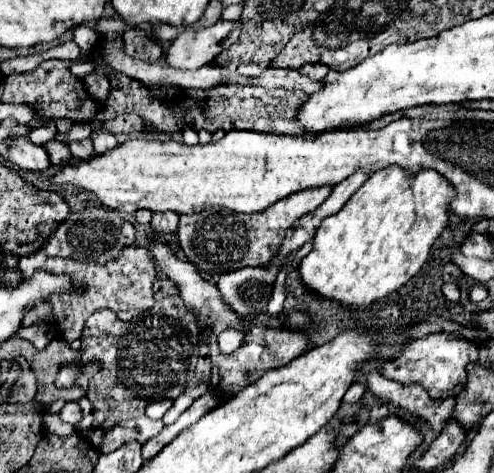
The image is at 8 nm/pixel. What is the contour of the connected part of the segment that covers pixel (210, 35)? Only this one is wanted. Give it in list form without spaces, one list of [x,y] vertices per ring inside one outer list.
[[[223,21],[203,31],[183,31],[167,53],[167,63],[175,69],[197,71],[205,63],[211,63],[223,49],[231,47],[243,31],[241,21]]]

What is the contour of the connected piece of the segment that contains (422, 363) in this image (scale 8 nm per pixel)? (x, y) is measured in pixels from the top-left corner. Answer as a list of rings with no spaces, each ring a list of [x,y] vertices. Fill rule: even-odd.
[[[433,333],[421,339],[409,339],[403,345],[403,353],[397,359],[381,361],[379,371],[387,379],[395,379],[399,383],[421,383],[431,399],[447,399],[455,397],[465,385],[465,367],[467,363],[477,361],[477,345],[469,339],[447,335],[447,333]]]

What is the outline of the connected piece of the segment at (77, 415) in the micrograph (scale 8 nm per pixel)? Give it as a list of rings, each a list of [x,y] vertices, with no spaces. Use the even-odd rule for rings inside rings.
[[[69,401],[69,403],[65,403],[65,407],[61,409],[61,413],[59,413],[59,417],[65,421],[65,423],[71,423],[71,425],[77,425],[79,421],[81,421],[81,409],[79,409],[79,405],[75,403],[75,401]]]

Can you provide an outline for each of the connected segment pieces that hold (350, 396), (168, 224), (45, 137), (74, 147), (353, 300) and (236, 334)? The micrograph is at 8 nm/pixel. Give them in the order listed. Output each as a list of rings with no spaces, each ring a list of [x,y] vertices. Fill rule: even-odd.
[[[353,383],[353,385],[347,389],[347,393],[345,393],[345,397],[343,397],[343,403],[357,403],[357,401],[363,397],[363,393],[365,393],[365,387],[359,385],[359,383]]]
[[[155,211],[151,219],[151,229],[155,233],[173,233],[177,231],[177,223],[179,217],[175,215],[175,211]]]
[[[55,123],[51,125],[45,125],[45,127],[39,127],[39,129],[33,129],[29,135],[27,135],[27,139],[33,143],[33,145],[43,145],[43,143],[47,143],[47,141],[51,141],[53,139],[53,135],[55,135]]]
[[[83,139],[83,141],[75,141],[75,143],[67,143],[67,145],[69,145],[69,149],[71,149],[71,153],[73,153],[75,159],[89,161],[89,159],[93,159],[93,157],[97,155],[95,149],[93,149],[93,141],[91,141],[91,139]]]
[[[395,165],[395,167],[385,167],[385,169],[381,169],[381,171],[375,171],[375,173],[355,191],[355,195],[343,205],[343,209],[341,209],[339,213],[335,213],[335,215],[329,215],[329,217],[321,223],[321,227],[317,229],[317,233],[315,233],[315,237],[313,237],[313,251],[311,251],[307,257],[303,257],[303,261],[301,261],[301,265],[299,265],[303,283],[305,283],[309,289],[313,289],[315,293],[319,293],[319,295],[323,295],[323,297],[327,297],[327,299],[337,299],[337,301],[347,303],[347,305],[351,305],[351,307],[365,307],[365,305],[369,305],[371,301],[389,295],[391,291],[403,287],[403,285],[405,285],[413,275],[417,275],[419,269],[425,265],[431,247],[433,247],[435,241],[441,237],[441,233],[449,227],[449,205],[451,205],[453,199],[455,199],[455,187],[453,187],[451,183],[447,183],[447,179],[445,179],[443,175],[439,175],[437,171],[421,169],[419,175],[411,175],[409,171],[405,171],[405,169],[399,167],[399,165]]]
[[[233,327],[233,329],[229,329],[227,333],[221,333],[221,335],[217,337],[219,347],[221,347],[223,353],[231,353],[231,351],[235,351],[235,349],[239,347],[241,339],[243,339],[243,331],[239,331],[239,327],[237,327],[237,329]]]

